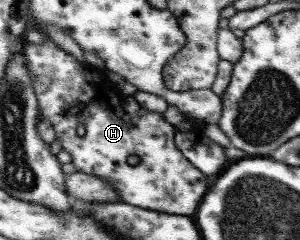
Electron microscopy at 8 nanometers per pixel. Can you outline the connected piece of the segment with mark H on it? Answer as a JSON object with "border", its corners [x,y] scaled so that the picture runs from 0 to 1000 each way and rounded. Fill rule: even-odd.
{"border":[[[167,158],[143,179],[97,179],[70,204],[107,325],[127,492],[170,517],[183,546],[180,583],[203,588],[203,625],[237,646],[237,679],[250,688],[257,713],[350,746],[390,796],[403,842],[557,892],[630,900],[650,883],[663,833],[690,792],[690,733],[610,658],[580,604],[583,529],[550,504],[537,471],[493,467],[477,450],[463,450],[453,471],[417,471],[403,425],[410,383],[393,375],[390,354],[377,363],[377,342],[330,304],[317,279],[283,254],[267,263],[190,196]],[[263,508],[283,517],[273,567],[250,563],[250,529]],[[423,650],[457,650],[457,683],[430,688]]]}

